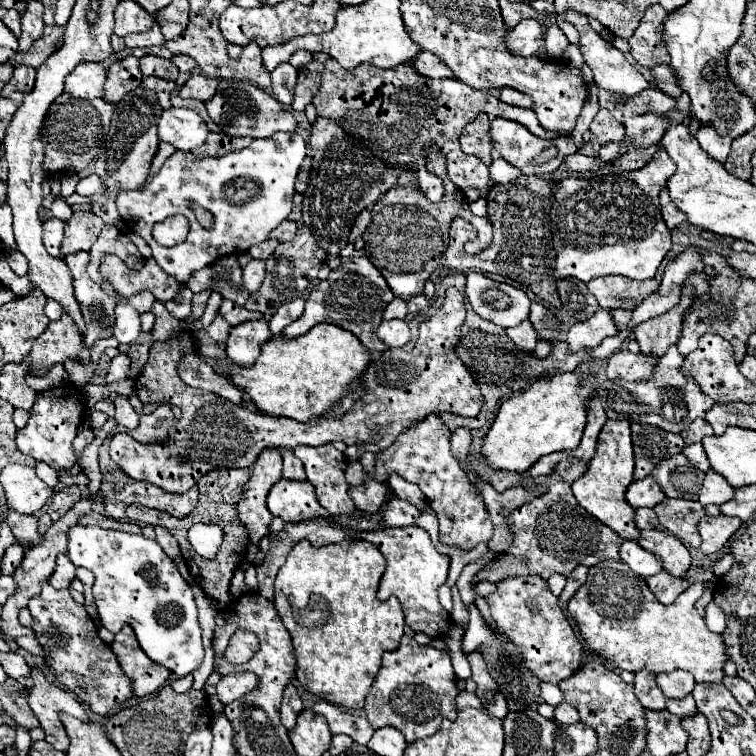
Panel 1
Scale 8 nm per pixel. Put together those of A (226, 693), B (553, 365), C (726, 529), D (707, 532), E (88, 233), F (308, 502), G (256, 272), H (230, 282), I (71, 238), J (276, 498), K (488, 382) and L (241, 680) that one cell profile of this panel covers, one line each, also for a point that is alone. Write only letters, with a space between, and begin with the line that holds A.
A L
B K
C D
E I
F J
G
H

